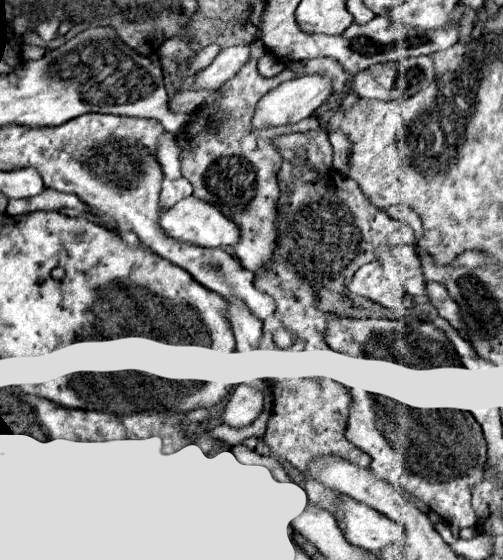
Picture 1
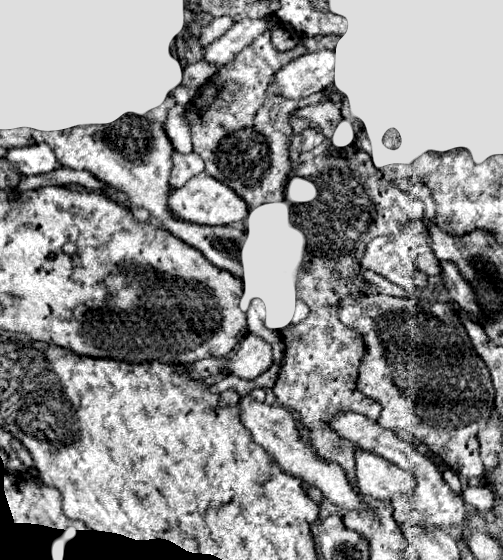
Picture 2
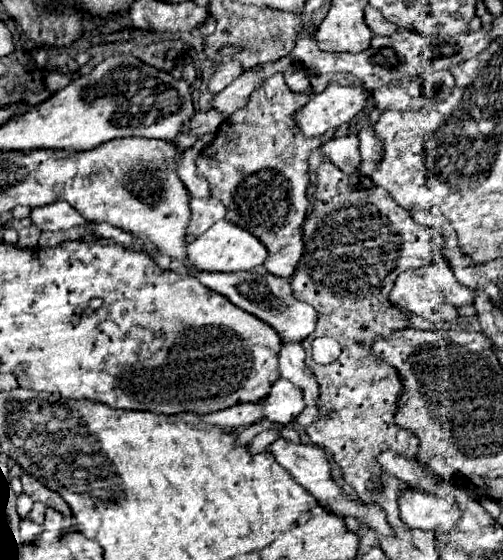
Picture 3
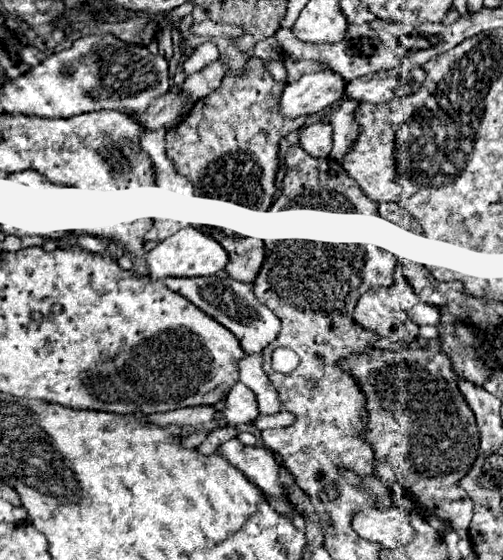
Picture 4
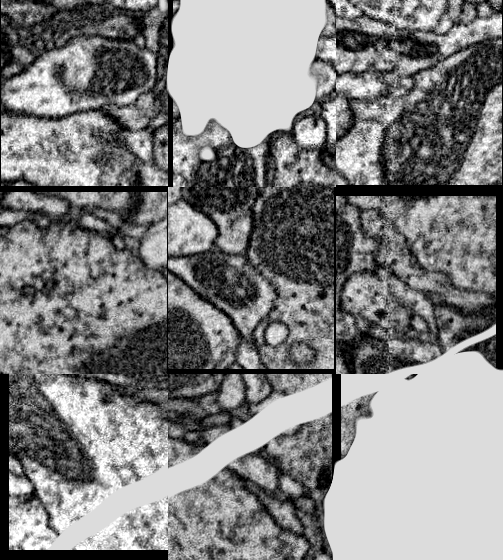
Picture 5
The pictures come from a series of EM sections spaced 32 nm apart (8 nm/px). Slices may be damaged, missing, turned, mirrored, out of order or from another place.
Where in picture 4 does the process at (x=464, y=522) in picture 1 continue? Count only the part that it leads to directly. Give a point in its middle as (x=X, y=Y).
(x=417, y=423)

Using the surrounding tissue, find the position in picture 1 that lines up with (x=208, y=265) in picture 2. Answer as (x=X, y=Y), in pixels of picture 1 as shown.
(x=197, y=287)

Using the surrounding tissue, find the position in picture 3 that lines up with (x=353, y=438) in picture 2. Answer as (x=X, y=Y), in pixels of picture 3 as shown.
(x=391, y=473)

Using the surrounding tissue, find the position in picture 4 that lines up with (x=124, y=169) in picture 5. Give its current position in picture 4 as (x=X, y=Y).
(x=133, y=167)

